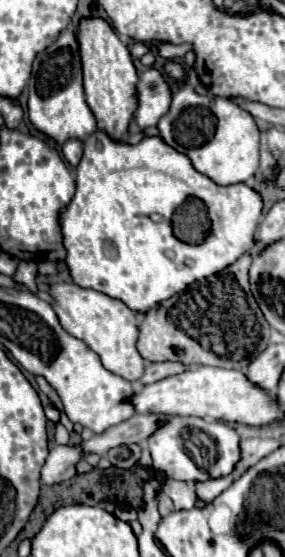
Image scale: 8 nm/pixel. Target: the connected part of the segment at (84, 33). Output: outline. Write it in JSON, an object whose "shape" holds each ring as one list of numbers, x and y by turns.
{"shape":[[85,18,77,30,81,62,83,62,83,82,85,98,97,120,97,128,103,130,115,142,123,142,129,134,129,124,133,122,135,108,139,104,137,96,137,70,131,62,127,46,117,38,113,28,101,18]]}

